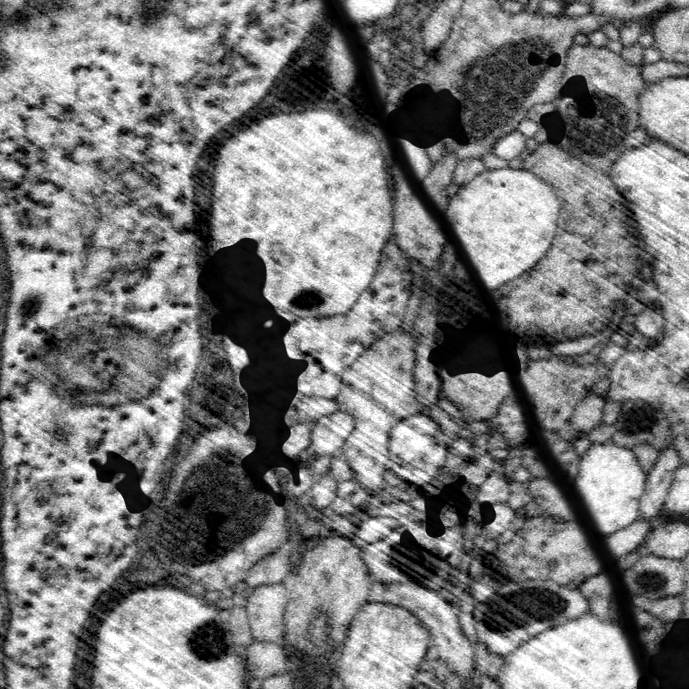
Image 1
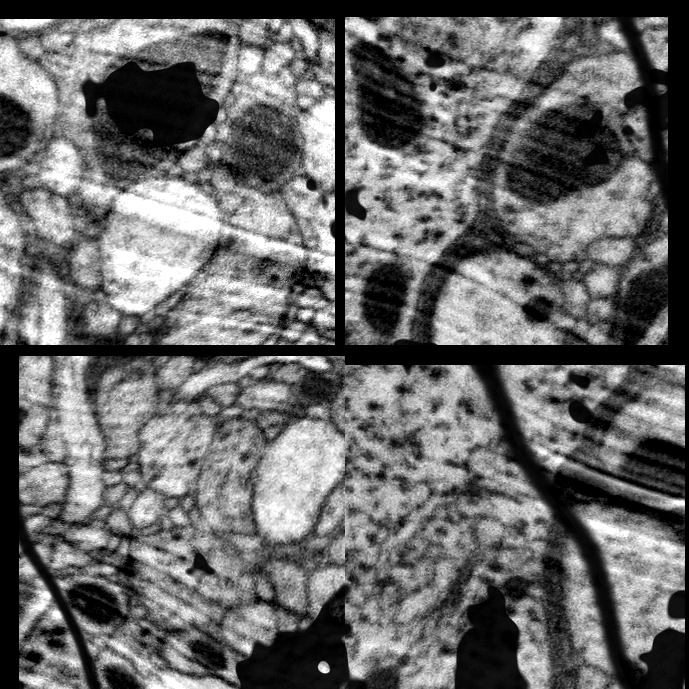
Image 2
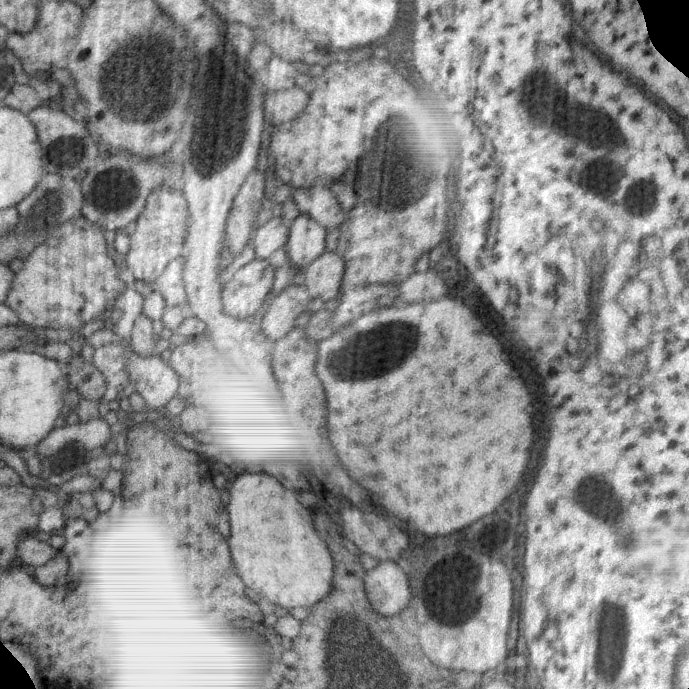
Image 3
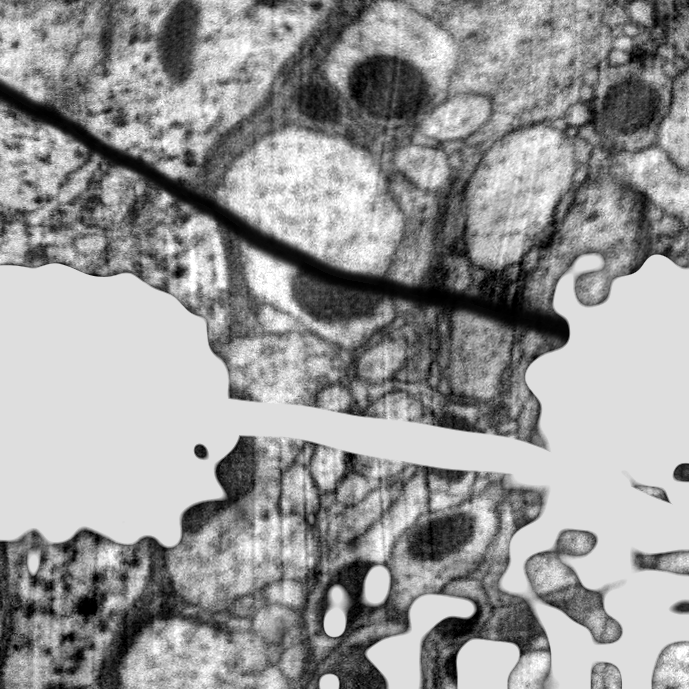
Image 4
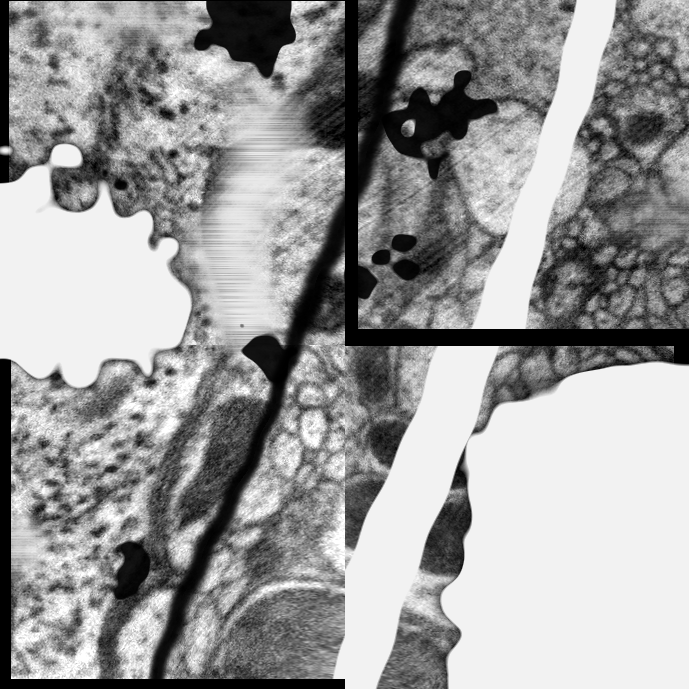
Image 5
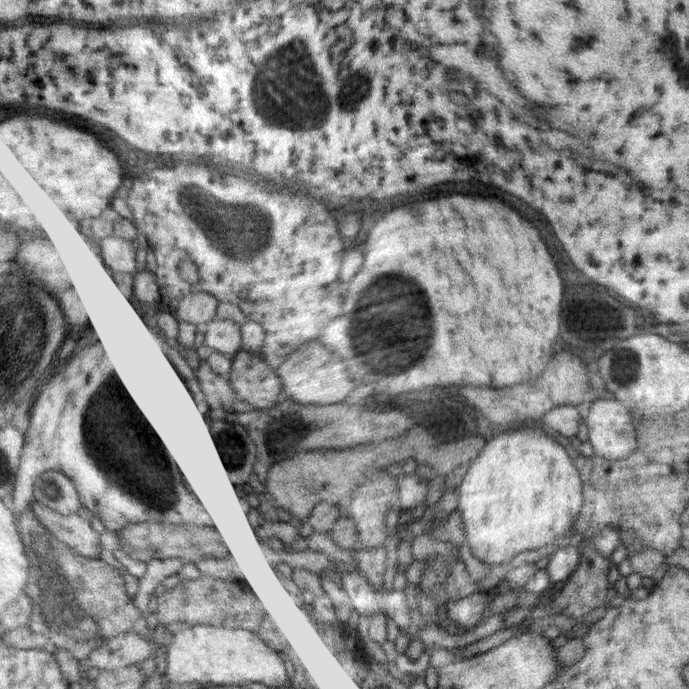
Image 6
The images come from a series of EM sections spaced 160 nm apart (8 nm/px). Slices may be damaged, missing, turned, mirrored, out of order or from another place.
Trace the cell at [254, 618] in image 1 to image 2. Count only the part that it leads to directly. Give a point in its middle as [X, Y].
[602, 281]

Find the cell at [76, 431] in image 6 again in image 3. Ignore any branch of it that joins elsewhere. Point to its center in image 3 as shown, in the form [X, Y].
[160, 230]

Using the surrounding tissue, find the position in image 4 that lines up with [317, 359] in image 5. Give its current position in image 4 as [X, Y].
[350, 369]

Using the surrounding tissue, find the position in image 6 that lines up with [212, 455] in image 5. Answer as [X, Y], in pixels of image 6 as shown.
[228, 199]

